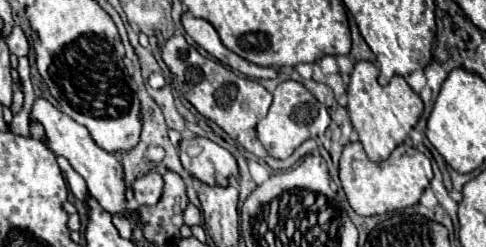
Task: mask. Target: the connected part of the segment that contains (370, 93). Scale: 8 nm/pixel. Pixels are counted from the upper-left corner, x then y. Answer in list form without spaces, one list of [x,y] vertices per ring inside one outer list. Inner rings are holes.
[[[358,62],[348,84],[348,114],[366,156],[372,162],[382,162],[410,136],[422,114],[422,100],[402,76],[394,76],[388,86],[380,86],[378,68],[372,62]]]

